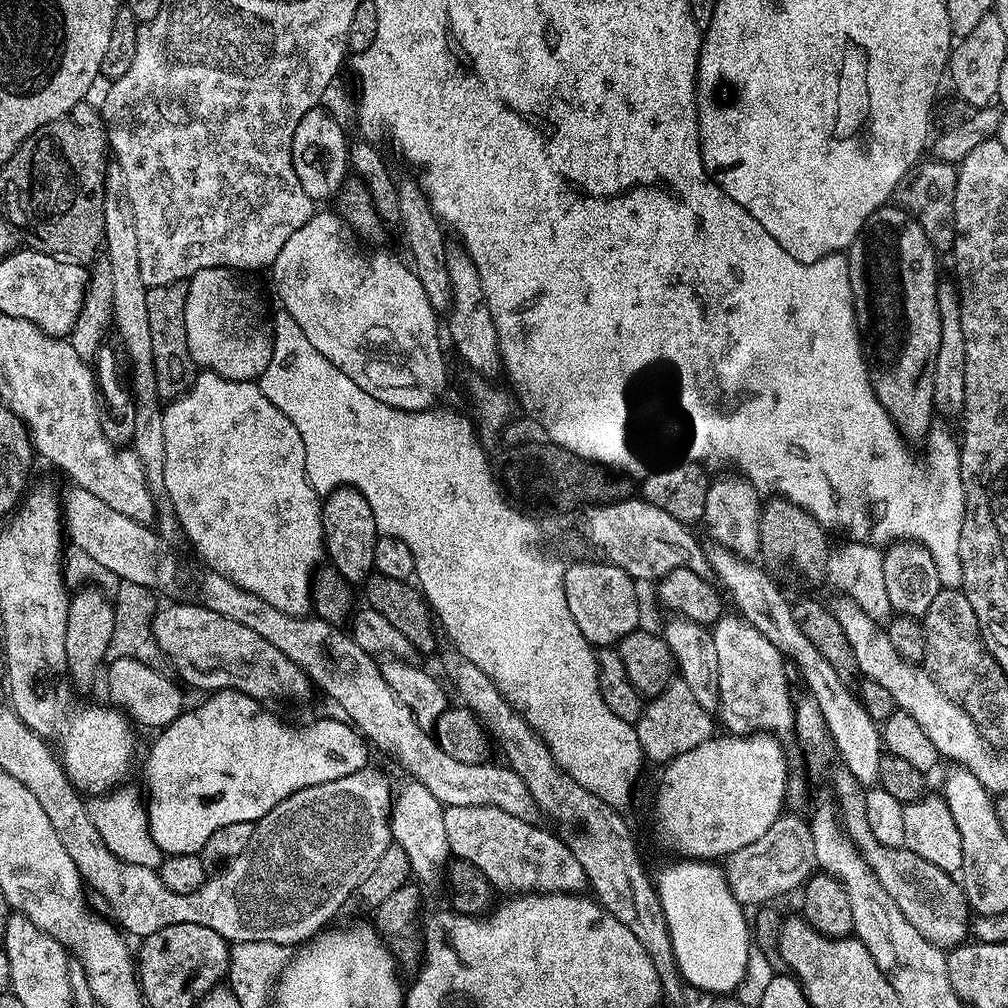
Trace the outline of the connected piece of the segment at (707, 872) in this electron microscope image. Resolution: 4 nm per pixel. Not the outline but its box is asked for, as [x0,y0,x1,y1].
[654,858,754,993]

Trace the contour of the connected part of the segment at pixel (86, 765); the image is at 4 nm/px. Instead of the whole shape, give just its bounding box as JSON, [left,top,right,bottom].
[58,704,136,797]

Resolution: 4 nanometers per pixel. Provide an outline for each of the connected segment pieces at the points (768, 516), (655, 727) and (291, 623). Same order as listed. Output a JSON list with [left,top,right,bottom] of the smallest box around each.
[[760,498,830,580],[634,678,714,762],[195,570,542,823]]

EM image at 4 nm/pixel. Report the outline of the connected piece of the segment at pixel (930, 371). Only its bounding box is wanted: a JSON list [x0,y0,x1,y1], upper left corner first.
[846,206,942,441]

